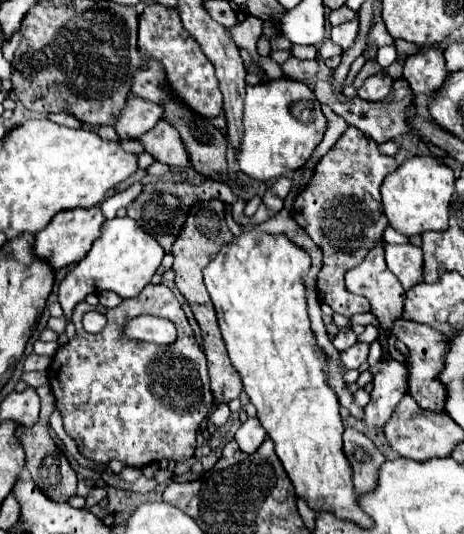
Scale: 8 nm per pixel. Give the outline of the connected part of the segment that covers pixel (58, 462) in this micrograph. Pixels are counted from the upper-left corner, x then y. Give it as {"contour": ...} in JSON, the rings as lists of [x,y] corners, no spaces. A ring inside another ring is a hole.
{"contour":[[[45,384],[45,386],[41,386],[41,388],[37,388],[37,394],[41,396],[41,400],[43,400],[43,408],[41,408],[41,416],[39,416],[39,420],[37,420],[37,424],[33,424],[33,426],[19,426],[17,428],[17,438],[19,438],[19,442],[23,444],[23,448],[25,448],[25,454],[27,454],[27,470],[31,472],[31,476],[33,476],[33,482],[43,490],[43,494],[45,496],[49,496],[51,500],[55,500],[55,502],[65,502],[69,496],[73,496],[75,494],[75,488],[77,488],[77,474],[75,474],[75,470],[71,468],[71,464],[69,464],[69,460],[67,460],[67,456],[63,454],[63,450],[55,444],[55,440],[51,438],[51,434],[49,434],[49,412],[53,412],[53,408],[55,408],[55,398],[53,398],[53,392],[51,392],[51,388],[49,388],[49,384]]]}

